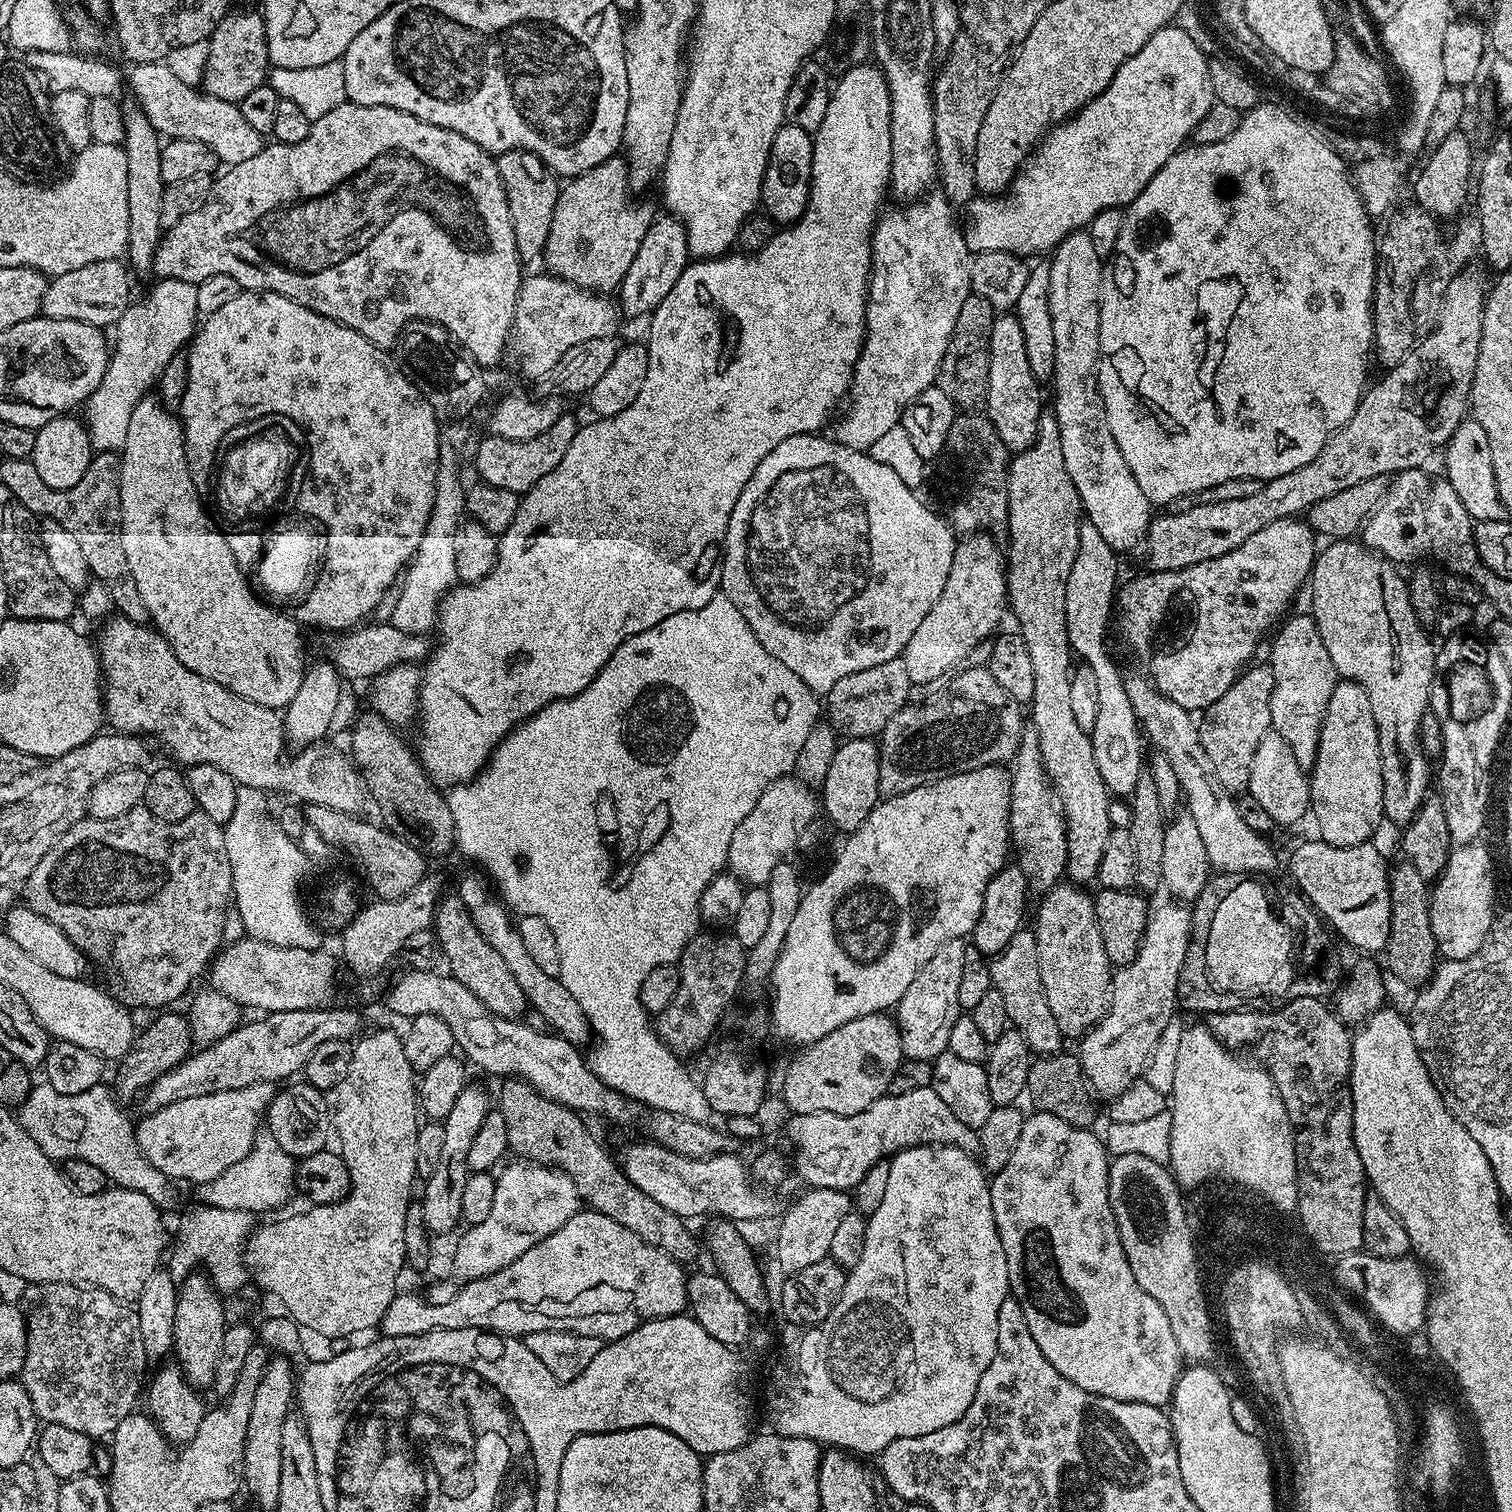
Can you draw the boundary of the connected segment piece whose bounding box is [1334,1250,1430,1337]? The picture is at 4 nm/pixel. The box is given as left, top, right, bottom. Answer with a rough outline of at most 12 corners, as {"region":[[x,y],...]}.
{"region":[[1363,1250],[1335,1261],[1335,1282],[1376,1308],[1389,1330],[1420,1332],[1430,1280],[1406,1256]]}

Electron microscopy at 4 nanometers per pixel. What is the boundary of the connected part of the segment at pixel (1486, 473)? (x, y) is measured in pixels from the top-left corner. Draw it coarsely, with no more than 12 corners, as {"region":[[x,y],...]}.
{"region":[[1461,420],[1443,475],[1473,521],[1505,519],[1490,438]]}

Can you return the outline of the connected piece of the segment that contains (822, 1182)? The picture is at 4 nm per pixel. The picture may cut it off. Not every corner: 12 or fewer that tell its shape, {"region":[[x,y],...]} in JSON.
{"region":[[930,1086],[843,1116],[793,1115],[794,1172],[852,1190],[903,1148],[975,1153]]}

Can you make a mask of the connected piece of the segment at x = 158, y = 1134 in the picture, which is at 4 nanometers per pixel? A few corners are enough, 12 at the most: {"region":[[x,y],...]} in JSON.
{"region":[[275,1085],[172,1102],[135,1125],[174,1182],[250,1154]]}

